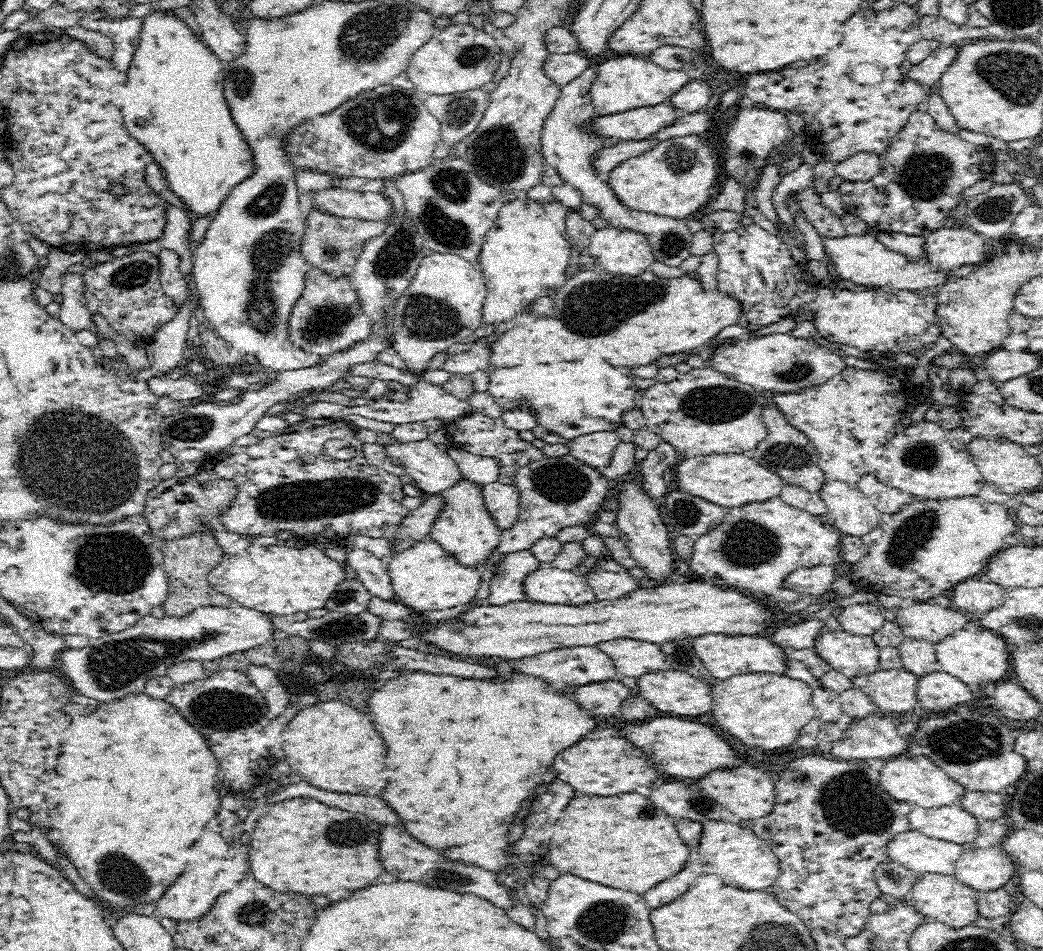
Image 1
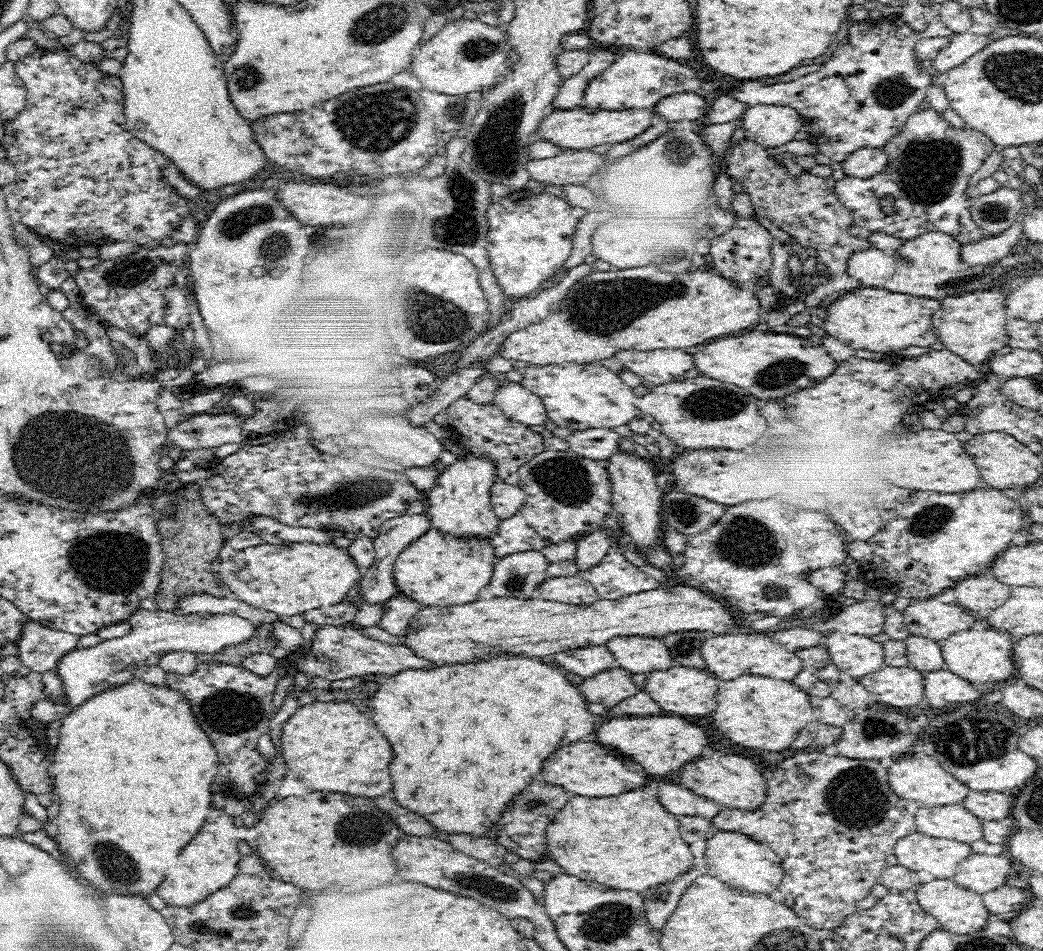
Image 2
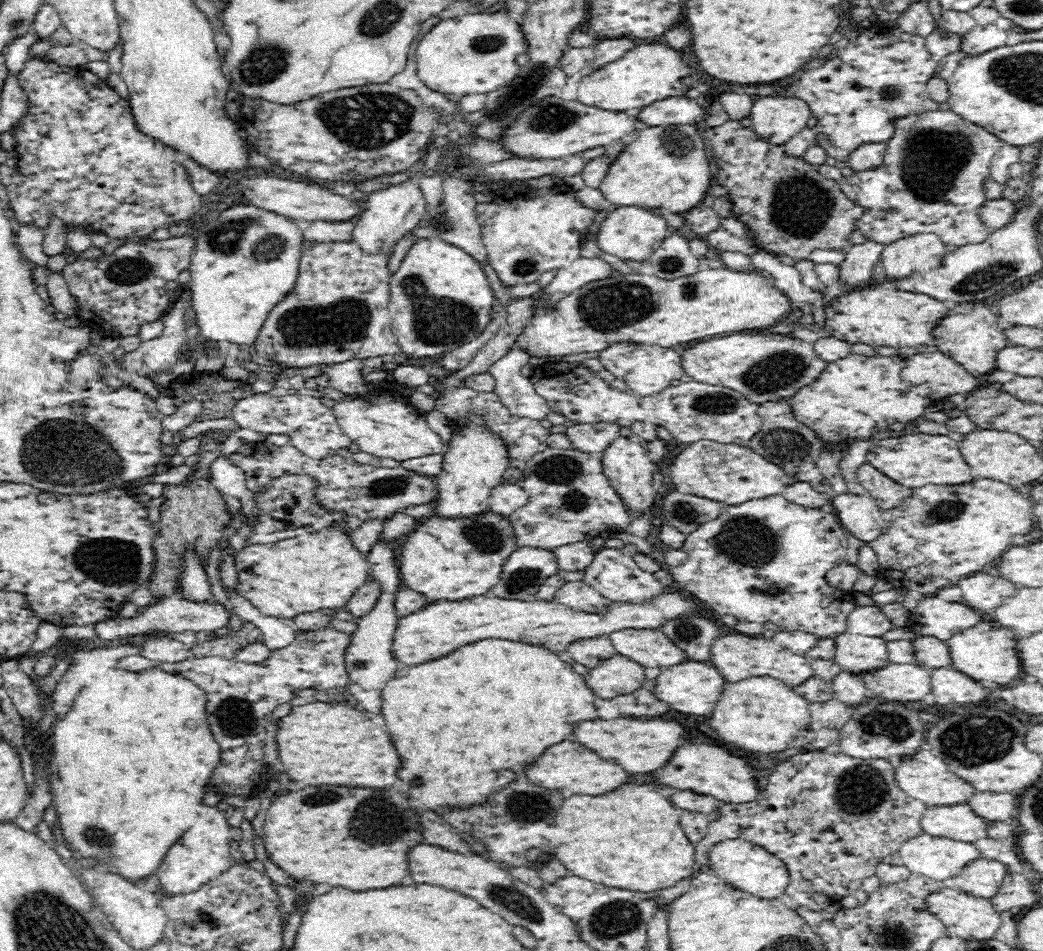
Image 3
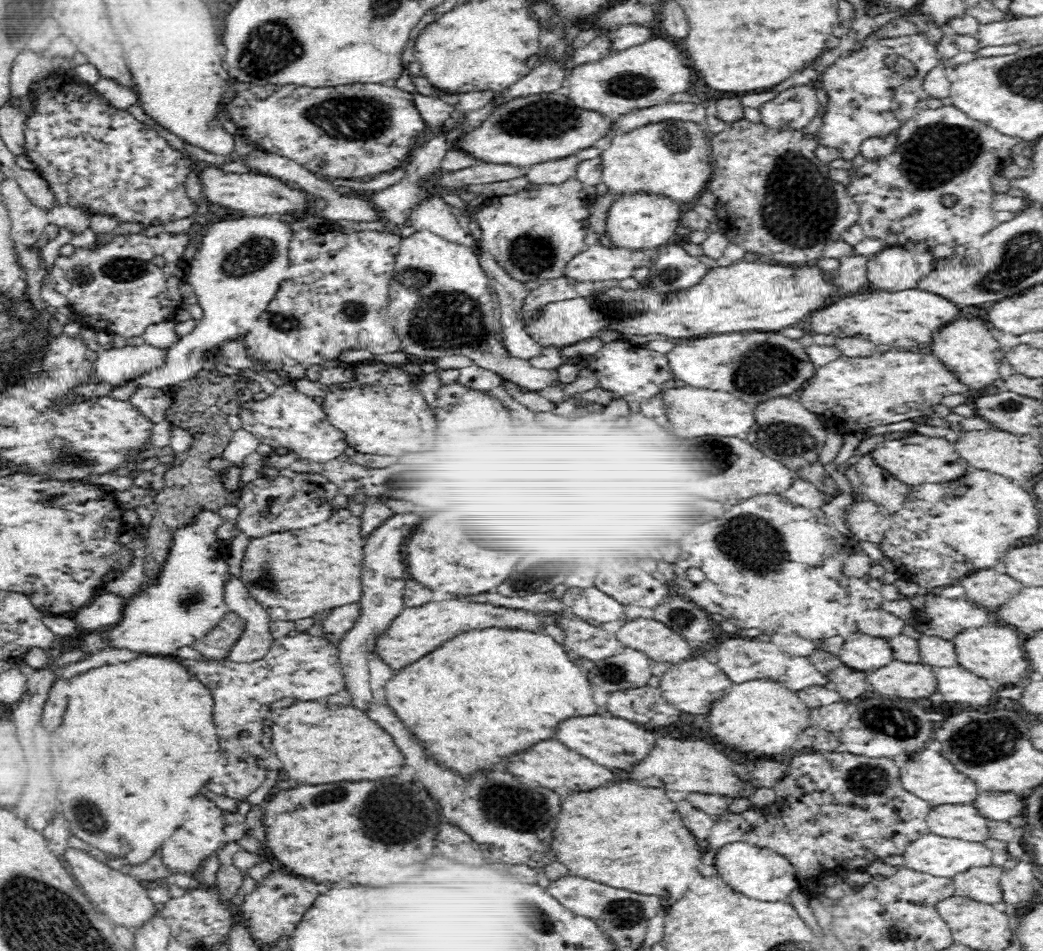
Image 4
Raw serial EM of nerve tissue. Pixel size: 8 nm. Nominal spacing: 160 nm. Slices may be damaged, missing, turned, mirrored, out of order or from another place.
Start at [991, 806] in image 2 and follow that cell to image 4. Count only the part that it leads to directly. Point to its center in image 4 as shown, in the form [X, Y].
[999, 806]

